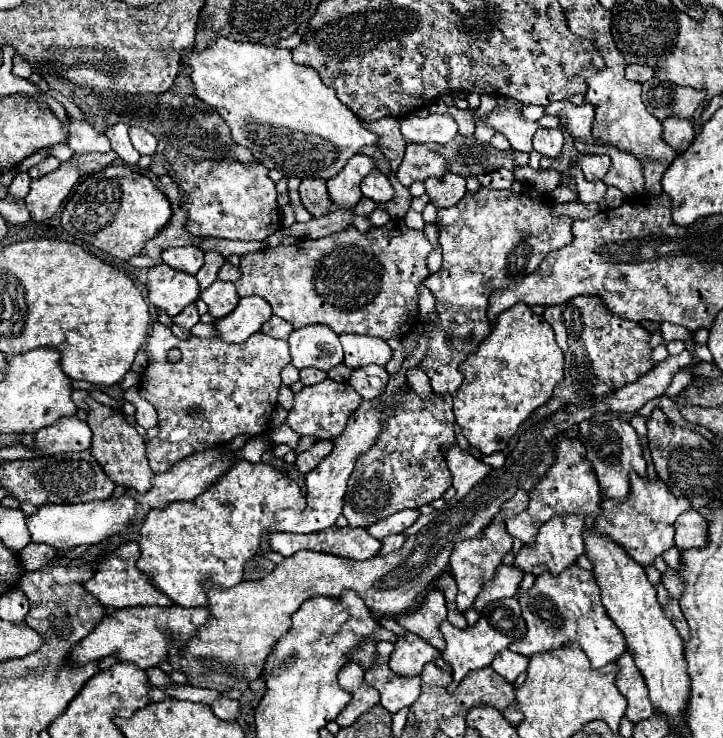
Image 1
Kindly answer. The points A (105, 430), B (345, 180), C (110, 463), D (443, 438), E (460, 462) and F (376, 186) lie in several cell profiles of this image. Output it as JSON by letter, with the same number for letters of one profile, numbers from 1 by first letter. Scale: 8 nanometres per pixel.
{"A":1,"B":2,"C":1,"D":3,"E":4,"F":5}

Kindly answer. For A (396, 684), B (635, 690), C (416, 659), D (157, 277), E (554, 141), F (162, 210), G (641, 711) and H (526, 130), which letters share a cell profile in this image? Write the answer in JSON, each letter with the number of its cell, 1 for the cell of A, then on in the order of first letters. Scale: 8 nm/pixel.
{"A":1,"B":2,"C":3,"D":4,"E":5,"F":6,"G":2,"H":7}

